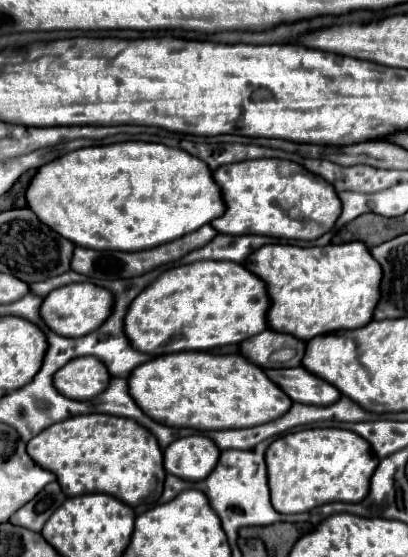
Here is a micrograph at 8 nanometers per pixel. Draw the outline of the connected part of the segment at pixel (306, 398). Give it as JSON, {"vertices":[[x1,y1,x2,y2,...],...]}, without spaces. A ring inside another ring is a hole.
{"vertices":[[265,369,265,375,285,393,291,401,303,405,331,405,341,393,327,381,309,375,307,369]]}

